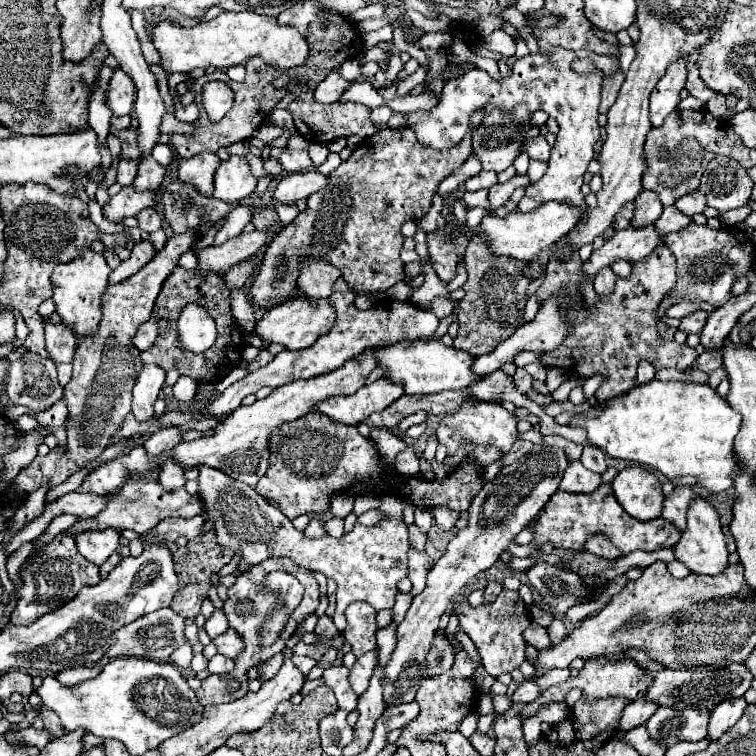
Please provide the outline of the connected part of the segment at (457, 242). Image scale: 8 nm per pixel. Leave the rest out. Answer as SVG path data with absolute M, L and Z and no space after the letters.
M452 223L428 235L428 253L440 281L448 283L456 277L456 263L464 257L466 245L462 229Z

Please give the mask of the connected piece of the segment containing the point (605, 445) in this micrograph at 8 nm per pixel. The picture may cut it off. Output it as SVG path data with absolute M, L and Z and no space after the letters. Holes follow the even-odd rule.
M654 377L652 381L636 385L606 401L592 397L590 409L578 413L568 425L584 429L588 443L610 457L658 469L668 479L692 475L698 479L700 487L710 493L720 493L732 487L732 441L736 429L740 429L740 421L742 417L738 417L738 413L734 413L710 385L688 385ZM594 409L602 409L602 415L588 417Z

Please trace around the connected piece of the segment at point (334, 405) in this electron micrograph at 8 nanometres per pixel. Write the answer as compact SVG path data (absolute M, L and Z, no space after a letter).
M378 379L368 387L358 389L350 397L330 397L318 403L314 409L336 423L356 427L362 421L366 421L372 413L384 411L388 405L392 405L392 401L396 401L402 395L404 389L400 385L394 385L386 379Z

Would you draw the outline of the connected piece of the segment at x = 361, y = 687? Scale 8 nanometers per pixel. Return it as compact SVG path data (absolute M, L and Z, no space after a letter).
M374 651L358 657L354 667L350 669L350 685L356 695L362 695L368 689L368 681L372 677L372 671L374 671Z

